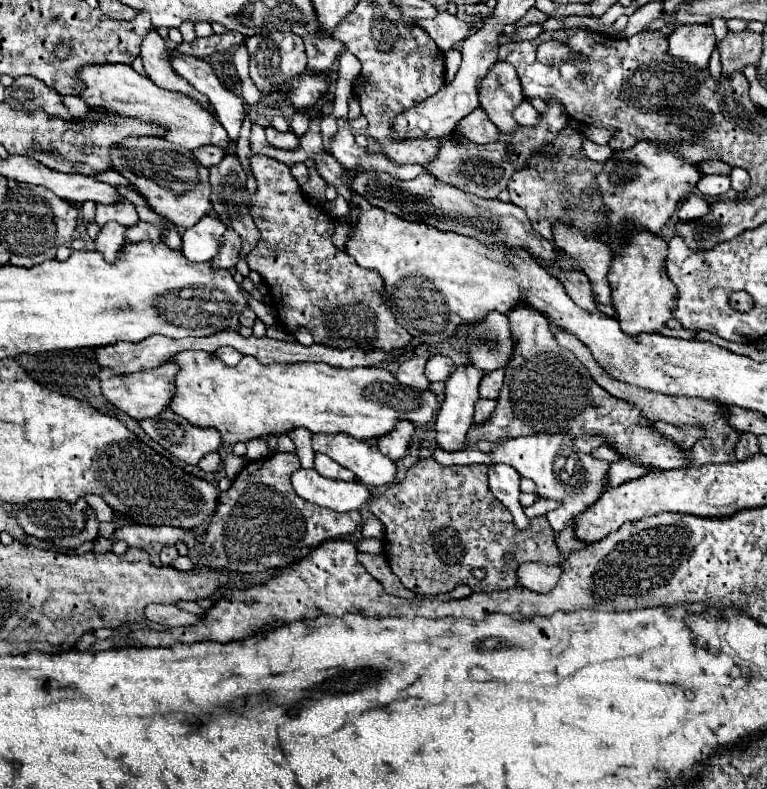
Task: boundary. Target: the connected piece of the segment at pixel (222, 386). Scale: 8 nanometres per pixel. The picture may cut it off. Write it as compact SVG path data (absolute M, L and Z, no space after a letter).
M185 351L175 355L173 363L181 367L175 377L177 393L169 405L171 411L185 417L199 427L219 429L223 443L251 441L255 437L281 435L297 427L305 427L311 433L347 433L355 439L375 439L391 433L395 423L407 419L415 427L425 427L439 409L439 395L431 389L421 391L401 385L383 367L355 367L355 369L335 369L331 365L261 365L255 357L243 357L239 365L227 367L211 353Z

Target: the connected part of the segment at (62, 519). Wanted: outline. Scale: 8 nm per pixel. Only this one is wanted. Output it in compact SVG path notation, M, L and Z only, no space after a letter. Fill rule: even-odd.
M79 499L75 505L67 505L65 501L29 501L19 511L13 511L13 515L27 535L39 541L51 541L69 535L79 535L87 523L87 513L85 513L87 509L89 503L85 499Z

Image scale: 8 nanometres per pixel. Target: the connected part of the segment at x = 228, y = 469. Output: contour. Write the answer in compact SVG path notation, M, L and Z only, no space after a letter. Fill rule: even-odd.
M230 453L223 459L222 467L225 470L227 477L233 480L249 461L250 459L247 456L240 457Z

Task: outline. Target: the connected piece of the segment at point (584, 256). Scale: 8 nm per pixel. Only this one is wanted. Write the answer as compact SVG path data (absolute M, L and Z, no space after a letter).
M557 221L553 225L553 235L555 235L555 247L563 249L567 255L579 261L581 271L593 283L597 301L601 305L613 307L611 283L607 281L607 273L615 255L609 249L609 245L601 243L599 239L585 237L583 233L579 233L579 229L571 229L571 225L563 221Z

